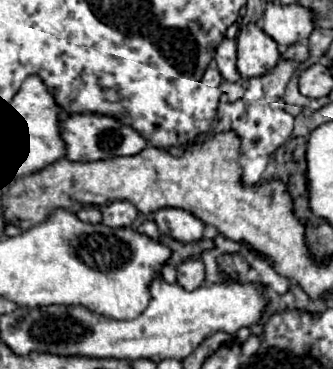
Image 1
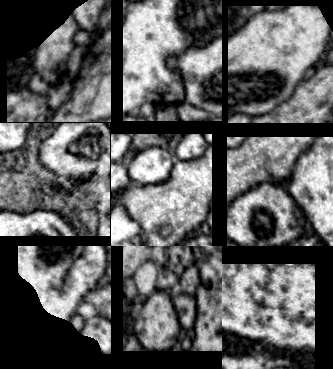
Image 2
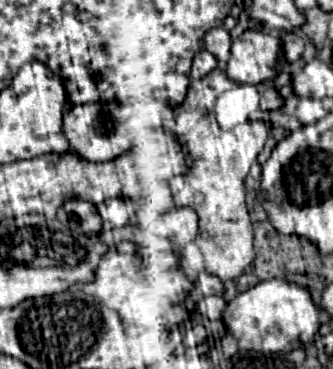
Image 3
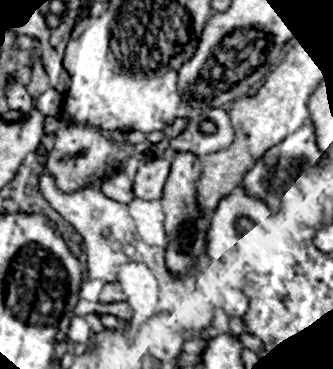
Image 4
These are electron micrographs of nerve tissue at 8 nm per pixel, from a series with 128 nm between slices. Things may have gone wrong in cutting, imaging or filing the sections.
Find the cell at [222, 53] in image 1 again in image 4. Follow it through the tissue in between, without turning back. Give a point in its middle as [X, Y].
[235, 303]

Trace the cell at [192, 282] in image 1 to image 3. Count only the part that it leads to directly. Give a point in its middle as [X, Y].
[180, 225]

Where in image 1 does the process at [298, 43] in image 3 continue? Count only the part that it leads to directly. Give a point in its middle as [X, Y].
[300, 52]

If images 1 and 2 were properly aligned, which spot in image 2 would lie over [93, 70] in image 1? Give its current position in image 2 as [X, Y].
[282, 276]

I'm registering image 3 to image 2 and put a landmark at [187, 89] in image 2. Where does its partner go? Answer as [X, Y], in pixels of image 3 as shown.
[113, 268]

